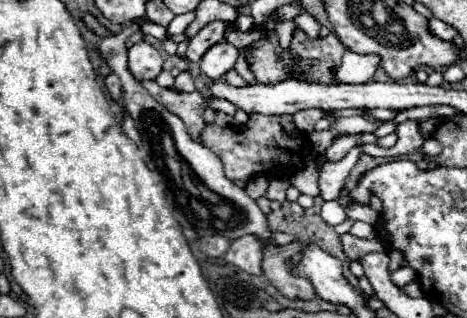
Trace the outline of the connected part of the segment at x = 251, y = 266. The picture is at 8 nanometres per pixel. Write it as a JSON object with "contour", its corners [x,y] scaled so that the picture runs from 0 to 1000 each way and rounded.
{"contour":[[[516,742],[495,761],[490,786],[478,805],[490,830],[533,855],[533,862],[559,862],[559,748],[555,742]]]}

